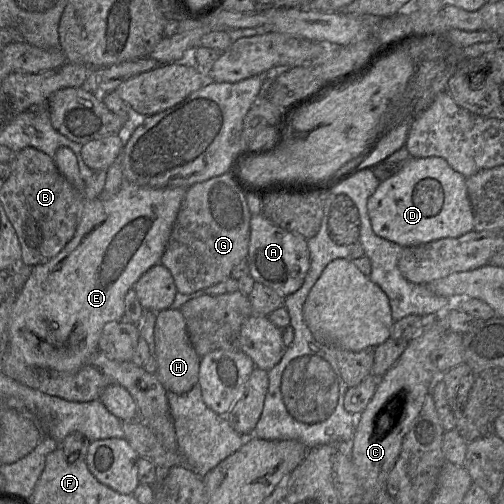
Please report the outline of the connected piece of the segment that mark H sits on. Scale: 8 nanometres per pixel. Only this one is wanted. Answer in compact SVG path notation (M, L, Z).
M168 308L156 313L154 328L156 376L166 391L181 395L198 383L200 357L189 339L185 319L178 309Z

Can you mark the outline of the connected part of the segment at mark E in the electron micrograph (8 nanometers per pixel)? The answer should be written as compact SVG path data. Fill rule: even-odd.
M123 181L120 190L110 198L85 199L73 238L54 258L33 267L30 277L18 294L9 320L9 353L29 366L60 372L76 372L80 369L92 354L99 351L98 341L104 326L109 322L122 321L125 309L124 299L128 290L133 288L134 284L147 270L160 263L187 189L184 187L156 189Z

